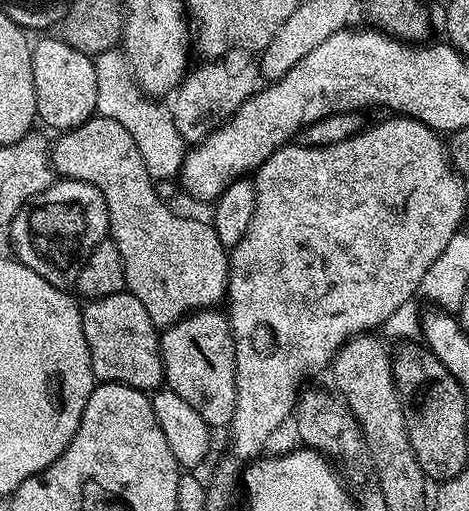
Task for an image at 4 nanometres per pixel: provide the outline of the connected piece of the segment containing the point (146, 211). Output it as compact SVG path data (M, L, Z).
M94 115L86 123L82 123L77 129L69 129L61 132L57 141L54 141L54 148L51 150L52 164L55 172L61 178L70 181L85 181L90 183L98 192L104 196L104 202L108 208L108 228L110 230L110 239L118 247L118 251L122 251L124 270L126 271L126 279L124 280L127 292L132 293L138 303L142 303L142 307L146 307L146 315L150 315L150 319L158 327L167 327L180 320L181 317L197 310L203 309L211 304L210 297L223 298L228 292L228 270L230 268L229 250L220 242L218 235L213 231L211 224L207 220L195 221L192 217L179 217L174 210L168 209L168 205L162 198L156 194L157 186L154 184L152 176L148 173L146 163L142 159L142 151L138 151L138 143L134 143L134 138L130 136L130 131L126 131L126 127L122 127L122 123L114 123L114 119Z

